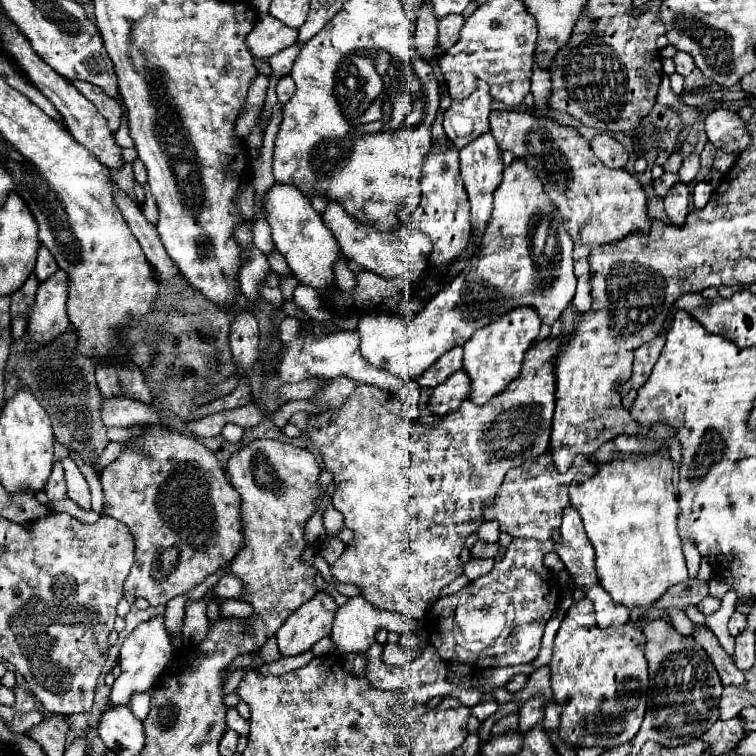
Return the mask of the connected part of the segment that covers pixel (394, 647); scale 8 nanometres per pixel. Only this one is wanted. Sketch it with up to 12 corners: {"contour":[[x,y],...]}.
{"contour":[[386,644],[383,662],[407,666],[413,652]]}

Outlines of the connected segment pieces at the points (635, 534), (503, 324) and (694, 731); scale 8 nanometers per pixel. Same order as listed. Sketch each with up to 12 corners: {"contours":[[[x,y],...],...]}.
{"contours":[[[673,460],[569,486],[597,578],[629,610],[687,580]],[[519,308],[465,342],[469,400],[487,404],[519,376],[541,322]],[[645,626],[651,684],[631,748],[683,746],[719,718],[723,686],[693,638]]]}

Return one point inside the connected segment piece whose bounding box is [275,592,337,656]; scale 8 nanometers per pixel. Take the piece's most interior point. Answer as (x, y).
(313, 621)

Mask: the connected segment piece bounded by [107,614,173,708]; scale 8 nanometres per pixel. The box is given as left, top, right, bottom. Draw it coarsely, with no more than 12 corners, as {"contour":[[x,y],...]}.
{"contour":[[163,614],[123,642],[107,708],[129,706],[169,668]]}

